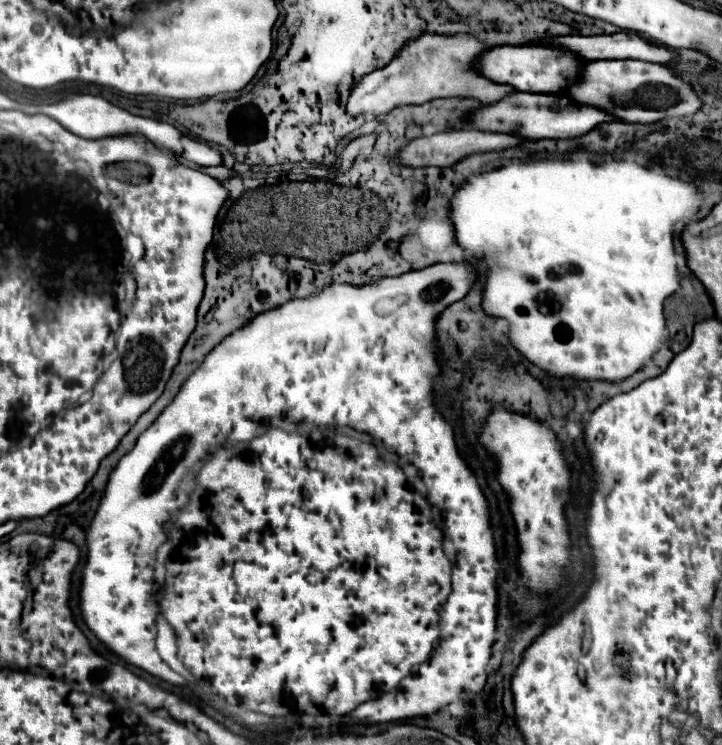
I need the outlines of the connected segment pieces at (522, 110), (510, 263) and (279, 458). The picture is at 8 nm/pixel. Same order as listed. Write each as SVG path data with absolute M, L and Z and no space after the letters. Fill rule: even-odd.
M512 93L504 101L498 101L494 105L486 105L480 111L474 113L472 123L482 131L494 131L494 133L512 133L520 137L532 137L532 139L576 139L586 133L590 133L594 127L602 123L618 121L614 115L592 107L592 105L580 105L572 101L568 95L534 95L534 93Z
M586 157L576 161L530 161L530 163L510 163L502 169L480 173L468 177L464 185L452 195L450 209L456 231L458 245L464 249L482 251L484 259L490 263L488 285L484 291L484 311L496 317L504 317L510 321L510 339L518 351L522 351L532 363L540 369L556 375L556 377L574 377L574 379L602 379L616 381L626 379L628 375L642 369L654 351L658 349L664 335L664 313L662 303L668 295L678 289L678 273L672 245L672 225L674 221L686 219L698 211L704 195L692 183L684 183L680 179L668 177L664 171L656 167L644 167L632 161L604 161L600 165L590 163Z
M464 261L464 263L438 263L438 265L432 265L432 267L426 267L426 269L420 269L420 271L410 271L410 273L406 273L406 275L404 275L404 277L392 277L392 279L380 279L380 281L374 281L374 283L370 283L370 285L362 285L362 287L354 287L354 285L328 285L328 287L324 287L324 289L322 289L322 291L320 291L320 293L318 293L318 295L314 295L314 297L310 297L310 299L294 299L294 301L288 301L288 303L286 303L286 305L282 305L282 307L276 307L276 309L272 309L272 311L268 311L268 313L260 313L260 315L258 315L258 317L254 317L254 319L252 319L252 321L250 321L250 323L248 323L248 325L246 325L246 327L244 327L244 329L238 329L238 331L236 331L236 333L232 333L232 335L230 335L230 337L226 337L226 339L224 339L224 341L222 341L222 343L220 343L220 345L216 345L216 347L214 347L214 349L212 349L212 353L210 353L210 355L208 355L208 357L206 357L206 359L204 359L204 363L202 363L202 365L200 365L200 367L198 367L198 369L196 369L196 371L194 371L194 373L192 373L192 375L190 375L190 377L188 377L188 381L186 381L186 383L184 383L184 385L182 385L182 389L180 389L180 393L178 393L178 395L176 395L176 397L174 397L174 401L172 401L172 403L170 403L170 405L168 405L168 407L166 407L166 409L164 409L164 411L162 411L162 413L160 413L160 417L158 417L158 419L156 419L156 423L152 423L152 425L150 425L150 427L148 427L148 429L146 429L146 431L144 431L144 433L142 433L142 435L140 435L140 437L138 437L138 441L136 441L136 445L134 445L134 449L132 449L132 451L130 451L130 453L126 453L126 457L122 457L122 459L120 459L120 463L118 463L118 467L116 467L116 469L114 469L114 471L112 471L112 475L110 475L110 481L108 481L108 487L106 487L106 493L104 493L104 497L102 497L102 501L100 501L100 505L98 505L98 511L96 511L96 515L94 515L94 519L92 519L92 525L90 525L90 527L88 527L88 561L86 561L86 565L84 565L84 573L82 573L82 589L80 589L80 609L82 609L82 617L84 617L84 621L86 621L86 625L88 625L88 627L90 627L90 631L92 631L92 633L94 633L94 635L96 635L96 637L98 637L98 639L100 639L100 641L102 641L102 643L104 643L104 645L106 645L106 647L108 647L108 649L110 649L110 651L114 651L114 653L116 653L116 655L120 655L120 657L122 657L122 659L124 659L124 661L128 661L128 663L130 663L130 665L136 665L136 667L140 667L140 669L144 669L144 671L148 671L148 673L150 673L150 675L154 675L154 677L160 677L160 679L164 679L164 681L168 681L168 683L171 683L171 684L173 684L173 685L176 685L176 686L181 686L181 687L182 687L182 686L184 686L184 685L186 685L186 684L187 684L187 682L193 682L193 681L194 681L194 679L193 679L193 677L192 677L192 675L194 675L194 677L196 677L196 679L198 679L198 681L202 681L202 683L204 683L204 685L208 685L208 687L210 687L210 688L209 688L209 689L208 689L208 704L209 704L209 705L210 705L210 706L212 706L212 707L215 707L215 708L216 708L216 710L217 710L217 711L218 711L218 712L219 712L219 710L218 710L218 707L219 707L219 704L222 704L222 706L223 706L223 705L225 705L225 706L227 706L227 707L228 707L228 706L229 706L229 707L231 707L231 708L233 708L233 707L234 707L234 706L236 706L236 705L240 705L240 706L241 706L241 707L242 707L242 708L244 708L244 709L250 709L250 711L260 711L260 713L266 713L266 715L272 715L272 717L274 717L274 715L286 715L286 713L288 713L288 709L286 709L286 707L284 707L284 703L282 703L282 695L280 695L280 693L284 693L284 692L286 692L286 691L287 691L287 692L289 692L289 693L291 693L291 694L292 694L292 695L293 695L293 697L294 697L294 698L295 698L295 699L297 699L297 700L299 700L299 699L300 699L300 702L298 702L298 706L297 706L297 708L296 708L296 709L299 709L299 711L300 711L300 710L301 710L301 713L300 713L300 714L302 714L302 713L304 713L304 714L308 714L308 713L314 713L314 715L316 715L316 713L330 713L330 715L346 715L346 713L350 713L350 711L352 711L352 709L356 709L356 707L358 707L358 709L356 709L356 711L354 711L354 717L356 717L356 719L362 719L362 721L364 721L364 719L366 719L366 721L372 721L372 723L380 723L380 721L394 721L394 719L404 719L404 717L416 717L416 715L430 715L430 713L434 713L434 711L438 711L438 709L440 709L440 707L444 707L444 705L448 705L448 703L452 703L452 701L454 701L454 699L456 699L456 697L458 697L458 695L460 695L460 693L462 693L462 689L464 689L464 685L466 685L466 683L470 683L470 681L472 681L472 679L474 679L474 677L476 677L476 675L480 675L480 673L482 673L482 671L484 671L484 669L486 669L486 667L488 667L488 663L490 663L490 651L492 651L492 643L494 643L494 629L496 629L496 551L494 551L494 539L492 539L492 531L490 531L490 517L488 517L488 503L486 503L486 499L484 499L484 493L482 493L482 489L480 489L480 485L478 485L478 481L476 481L476 477L474 477L474 473L472 473L472 471L470 471L470 469L468 469L468 467L466 467L466 463L464 463L464 461L462 461L462 457L460 457L460 455L458 455L458 449L456 449L456 443L454 443L454 433L452 433L452 427L450 427L450 425L448 425L448 423L446 423L446 421L444 421L444 419L442 419L442 417L440 417L440 415L438 415L438 411L436 411L436 407L434 407L434 403L432 403L432 385L434 385L434 377L436 377L436 375L438 375L438 373L440 373L440 367L438 367L438 363L436 363L436 351L438 351L438 347L436 347L436 341L434 341L434 333L436 333L436 331L434 331L434 321L436 321L436 317L438 317L438 315L440 315L440 313L442 313L442 311L444 311L444 309L446 309L446 307L448 307L448 305L450 305L450 303L454 303L454 301L458 301L458 299L462 299L462 295L466 295L466 293L468 293L468 291L470 291L470 287L472 287L472 285L474 285L474 281L476 281L476 277L478 277L478 273L476 273L476 269L474 269L474 267L472 267L472 265L470 265L470 263L466 263L466 261ZM278 415L290 415L290 417L292 417L292 419L296 419L296 421L305 421L305 422L306 422L306 423L300 423L300 425L301 425L301 426L302 426L302 427L307 427L307 423L308 423L308 424L309 424L309 425L310 425L310 427L309 427L309 428L308 428L308 431L307 431L307 430L306 430L306 429L302 429L302 430L300 430L300 431L298 431L298 432L290 432L290 433L286 433L286 431L282 431L282 428L280 428L280 427L275 427L275 426L273 426L273 425L266 425L266 431L264 431L264 433L262 433L262 435L260 435L260 437L256 437L256 439L252 439L252 441L250 441L250 443L240 443L240 445L234 445L234 447L228 447L228 449L222 449L222 447L224 447L224 445L228 445L228 444L229 444L229 445L231 445L231 444L235 444L235 443L238 443L238 441L239 441L239 440L240 440L240 439L239 439L239 438L240 438L240 437L241 437L241 436L242 436L242 435L244 435L244 434L245 434L245 432L244 432L244 431L246 431L246 429L256 429L256 421L258 421L258 423L264 423L264 421L270 421L270 419L272 419L272 417L278 417ZM334 427L338 427L338 429L342 429L342 427L350 427L350 429L356 429L356 431L358 431L358 432L361 432L361 433L369 433L369 434L370 434L370 435L372 435L372 437L374 437L374 438L375 438L375 439L376 439L376 440L378 440L378 441L380 441L380 443L382 443L382 445L383 445L383 446L380 446L380 447L381 447L381 450L382 450L382 451L380 451L380 449L378 449L378 447L376 447L376 445L372 445L372 443L362 443L362 441L356 441L356 439L352 439L352 437L348 437L348 435L344 435L344 433L342 433L342 431L330 431L330 429L334 429ZM206 457L210 457L210 459L208 459L208 461L206 461L206 463L204 463L204 465L202 465L202 469L200 469L200 473L198 473L198 489L196 489L196 491L194 491L194 490L195 490L195 488L196 488L196 483L195 483L195 479L194 479L194 477L192 477L192 472L191 472L191 471L190 471L190 470L191 470L191 469L192 469L192 468L195 468L195 467L198 467L198 466L200 466L200 464L201 464L201 462L202 462L202 461L203 461L203 460L204 460L204 459L206 459ZM430 511L435 511L435 515L436 515L436 517L437 517L437 522L438 522L438 525L436 525L436 523L434 523L434 521L432 521L432 515L430 515ZM171 559L174 559L174 561L176 561L176 563L174 563L174 565L172 565L172 569L168 569L168 573L167 573L167 567L166 567L166 566L167 566L167 563L168 563L168 562L169 562L169 561L170 561L170 560L171 560ZM468 589L474 589L474 595L468 595ZM163 591L164 591L164 597L162 597L162 601L160 601L160 611L162 611L162 613L164 613L164 615L166 615L166 618L165 618L165 619L166 619L166 628L156 628L156 622L157 622L157 620L158 620L158 619L159 619L159 616L160 616L160 611L159 611L159 604L158 604L158 603L159 603L159 596L160 596L160 595L162 595L162 593L163 593ZM438 619L440 619L440 627L441 627L441 631L442 631L442 629L443 629L443 633L450 633L450 631L448 631L448 628L442 628L442 624L446 624L446 625L448 625L448 624L450 624L450 625L455 625L455 626L457 626L457 627L456 627L456 628L455 628L455 629L453 629L453 630L454 630L454 631L452 631L452 628L449 628L449 629L451 629L451 632L452 632L452 633L450 633L450 637L448 637L448 636L446 636L446 635L445 635L445 637L443 637L443 639L440 639L440 631L438 631ZM412 665L418 665L418 673L412 673L412 675L408 675L408 673L410 673L410 669L412 669ZM398 683L400 683L400 689L394 689L394 691L392 691L392 693L382 693L382 691L386 691L386 689L392 689L392 687L396 687L396 685L398 685Z

